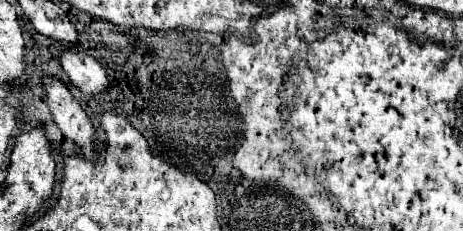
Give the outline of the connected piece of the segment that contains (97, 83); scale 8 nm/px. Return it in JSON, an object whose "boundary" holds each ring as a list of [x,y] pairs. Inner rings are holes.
{"boundary":[[[66,51],[62,55],[62,67],[68,73],[72,85],[76,85],[84,95],[104,93],[112,85],[106,69],[90,55],[78,51]]]}

